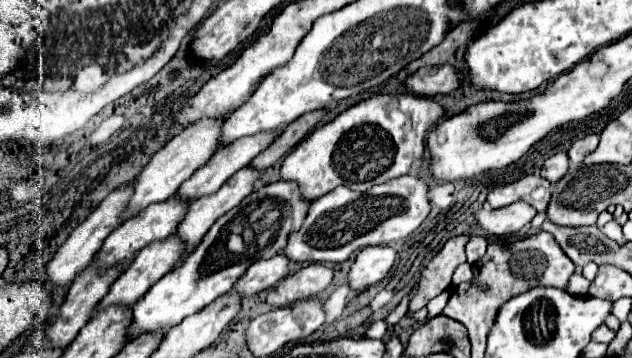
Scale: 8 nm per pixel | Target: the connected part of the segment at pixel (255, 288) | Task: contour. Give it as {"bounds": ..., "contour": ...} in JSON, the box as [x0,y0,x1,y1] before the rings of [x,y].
{"bounds":[232,254,290,298],"contour":[[[276,254],[268,260],[260,260],[252,264],[232,286],[232,292],[236,292],[240,298],[250,298],[260,294],[262,290],[268,290],[278,284],[280,278],[288,276],[290,262],[284,254]]]}

